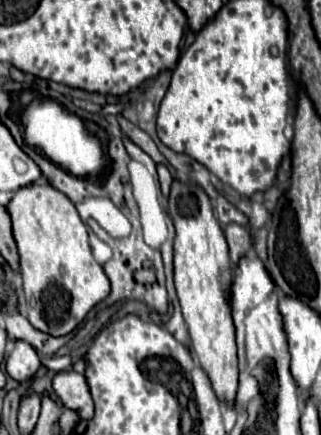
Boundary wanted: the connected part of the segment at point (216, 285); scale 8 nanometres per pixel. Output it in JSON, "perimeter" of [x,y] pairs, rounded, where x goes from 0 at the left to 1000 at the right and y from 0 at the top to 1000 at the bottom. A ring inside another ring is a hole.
{"perimeter":[[[539,414],[526,446],[526,497],[545,515],[545,662],[570,708],[570,731],[589,749],[595,800],[645,855],[676,915],[726,938],[738,910],[738,800],[720,713],[707,699],[707,671],[720,657],[707,556],[682,510],[664,497],[651,451],[620,428],[583,428]]]}

